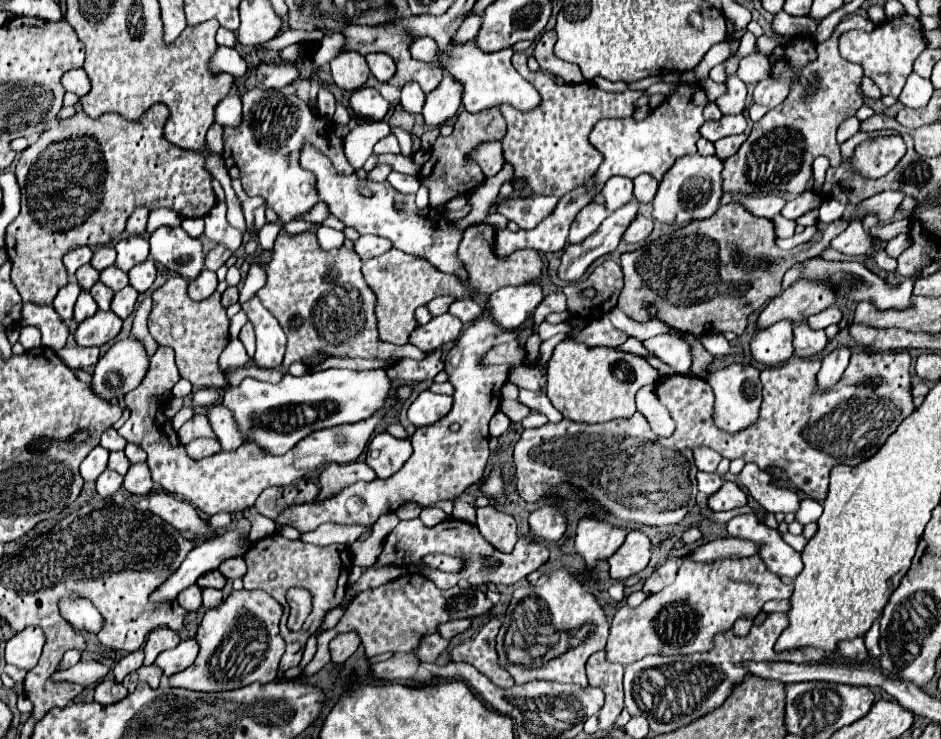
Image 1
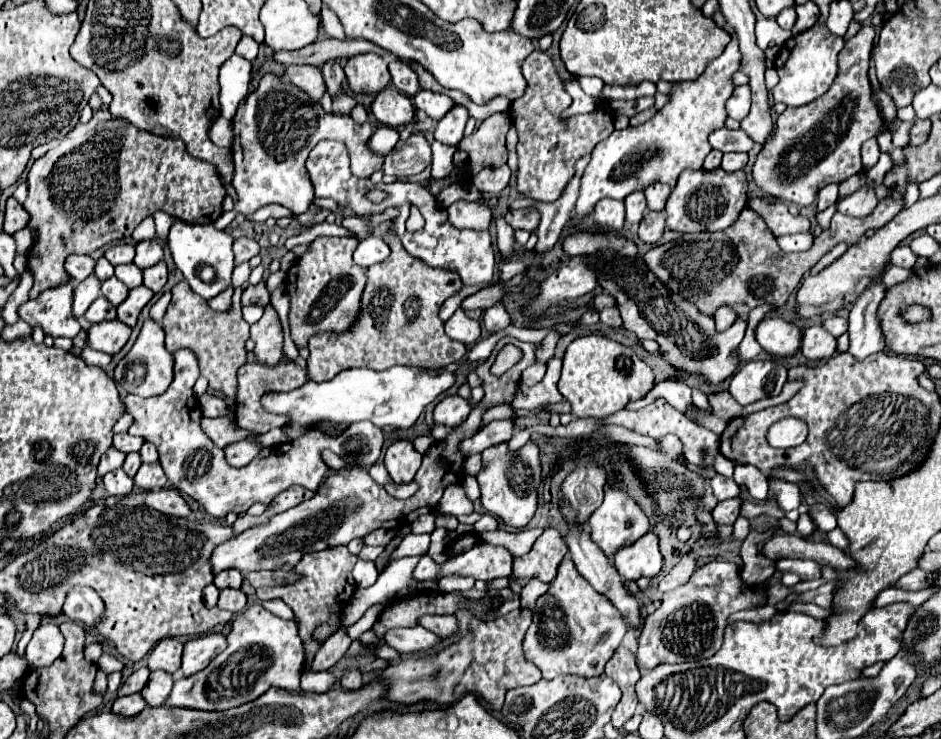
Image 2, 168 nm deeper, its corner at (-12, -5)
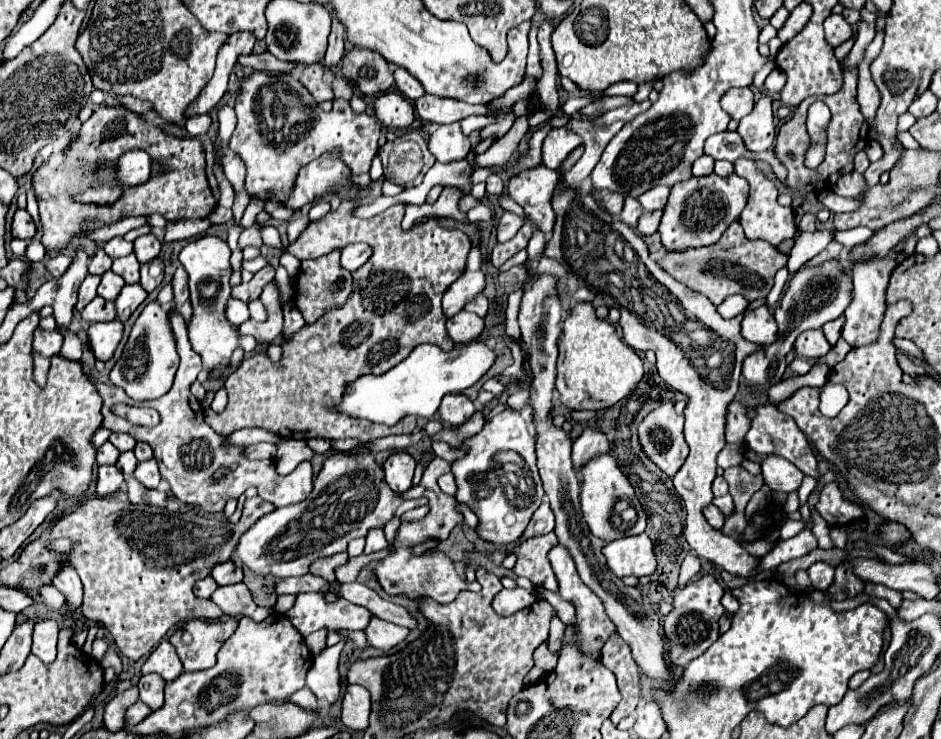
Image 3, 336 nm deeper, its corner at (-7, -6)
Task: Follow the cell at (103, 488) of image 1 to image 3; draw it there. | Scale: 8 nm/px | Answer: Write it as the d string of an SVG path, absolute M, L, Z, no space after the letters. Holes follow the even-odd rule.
M101 465L97 475L97 495L113 495L123 483L123 473L115 465Z

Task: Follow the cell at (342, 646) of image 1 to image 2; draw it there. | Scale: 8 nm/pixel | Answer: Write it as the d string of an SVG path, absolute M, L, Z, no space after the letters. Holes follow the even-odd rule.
M350 668L344 676L342 676L342 688L346 690L356 690L362 686L362 672L358 668Z

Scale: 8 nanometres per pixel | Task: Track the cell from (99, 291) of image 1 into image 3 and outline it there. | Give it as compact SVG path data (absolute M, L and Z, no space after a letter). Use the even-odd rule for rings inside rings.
M107 271L107 273L103 275L103 279L101 279L99 295L101 295L103 299L107 299L107 301L115 301L117 295L121 293L123 285L125 285L125 281L123 281L121 275L117 275L117 273L113 273L113 271Z

